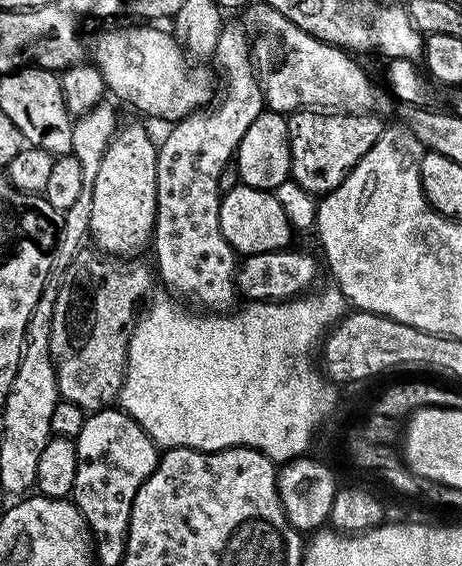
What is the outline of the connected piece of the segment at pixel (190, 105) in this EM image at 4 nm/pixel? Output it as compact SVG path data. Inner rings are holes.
M145 23L138 25L141 25L138 29L105 29L94 35L93 45L91 41L91 61L103 75L106 90L110 94L114 93L119 100L134 105L139 112L146 113L149 117L158 117L161 121L169 121L168 123L176 123L191 113L204 110L213 97L214 70L208 64L190 60L172 32L148 29L145 26L148 24Z

